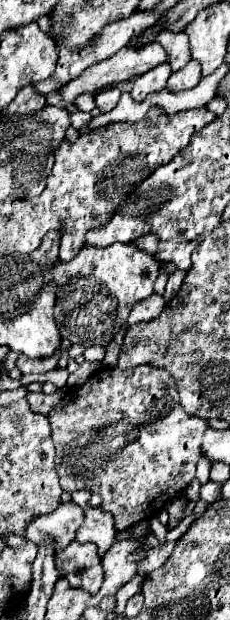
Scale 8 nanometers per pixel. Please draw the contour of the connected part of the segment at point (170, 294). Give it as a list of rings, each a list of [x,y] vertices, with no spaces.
[[[176,269],[175,272],[170,275],[163,294],[163,297],[167,303],[171,301],[171,299],[173,299],[173,297],[175,297],[175,295],[178,293],[185,276],[186,272],[179,269]]]

